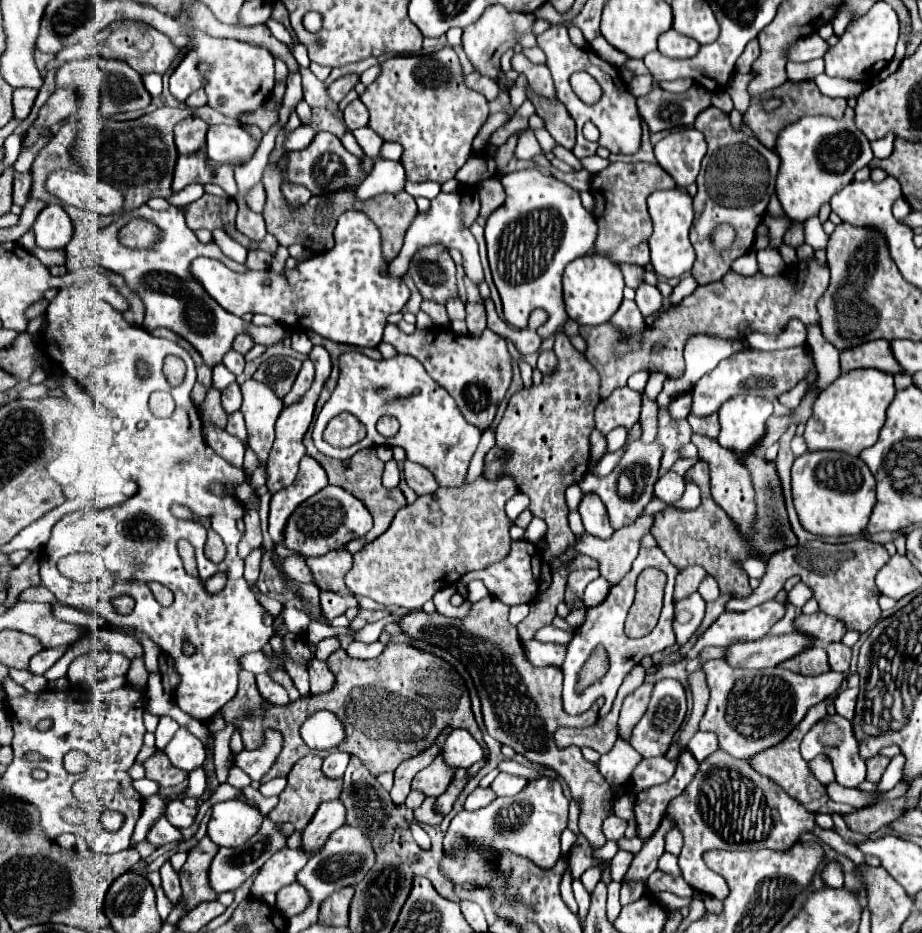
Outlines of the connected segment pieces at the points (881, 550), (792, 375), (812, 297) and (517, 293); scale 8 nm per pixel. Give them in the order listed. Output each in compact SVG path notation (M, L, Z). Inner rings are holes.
M858 538L846 544L826 544L820 540L798 544L782 550L780 554L774 554L774 560L770 560L770 574L760 580L760 586L746 598L730 598L726 610L744 612L762 602L768 602L784 588L784 582L790 576L800 576L800 580L812 590L824 614L844 622L848 630L864 634L882 618L882 610L878 606L880 592L874 584L874 576L888 562L888 558L890 556L882 544L870 542L866 538Z
M806 346L788 348L776 352L760 352L760 350L740 350L732 354L732 358L722 360L710 374L700 378L692 388L692 410L694 416L708 416L718 412L720 404L730 400L736 394L754 394L768 400L776 400L784 390L790 390L800 382L800 378L808 372L808 366L814 366L812 354Z
M816 258L808 260L806 278L802 282L796 280L794 266L788 266L788 270L778 276L764 276L762 272L754 276L740 276L730 270L724 280L698 286L690 296L682 300L682 304L658 312L654 322L644 326L644 332L640 334L640 348L628 350L624 356L616 354L616 346L626 340L626 334L620 328L610 322L606 322L604 326L580 326L580 336L588 344L584 356L600 374L600 398L604 400L612 394L614 388L626 386L628 376L638 370L662 372L668 378L678 378L680 374L684 374L682 352L688 336L692 334L710 334L724 340L744 340L752 332L778 336L792 318L798 318L804 324L820 324L816 304L828 288L828 280L828 264L820 264Z
M536 168L504 174L500 182L506 190L506 202L486 220L486 244L494 284L502 298L506 322L526 330L530 312L544 308L548 322L536 332L540 338L548 338L568 320L562 300L562 272L572 260L592 250L598 230L596 220L582 206L580 194L574 188L554 176L540 174Z

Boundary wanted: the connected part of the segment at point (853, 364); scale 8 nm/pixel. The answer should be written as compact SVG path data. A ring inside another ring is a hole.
M870 340L860 346L842 350L840 364L842 364L842 372L854 370L854 368L876 368L890 374L900 372L900 366L896 366L896 360L892 358L892 352L890 352L890 344L886 340Z

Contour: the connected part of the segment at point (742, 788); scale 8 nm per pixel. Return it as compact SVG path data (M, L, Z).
M720 748L700 764L688 788L668 804L666 816L676 822L684 836L684 846L678 856L678 866L684 880L694 890L718 900L728 896L728 886L722 876L708 870L708 866L702 862L702 854L710 848L786 850L798 842L802 832L814 832L818 838L824 838L826 844L830 844L830 848L834 848L838 854L851 858L855 865L865 863L864 854L848 844L840 834L834 830L820 830L814 822L814 812L800 806L800 802L796 802L796 798L792 798L780 784L756 772L746 760L738 760Z

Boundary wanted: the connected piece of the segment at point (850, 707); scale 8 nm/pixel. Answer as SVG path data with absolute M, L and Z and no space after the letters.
M846 688L834 702L836 712L840 716L844 716L846 720L852 720L854 716L854 706L856 706L856 696L858 696L858 688Z

